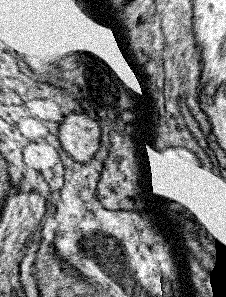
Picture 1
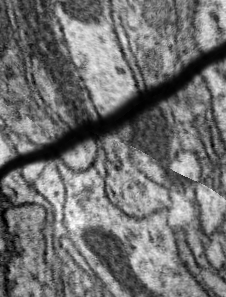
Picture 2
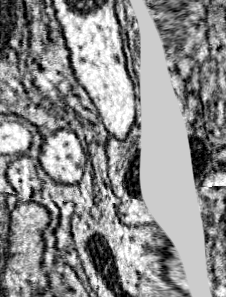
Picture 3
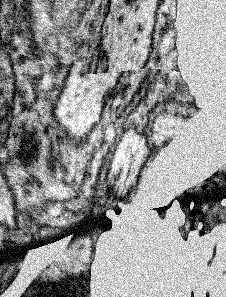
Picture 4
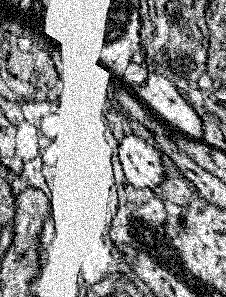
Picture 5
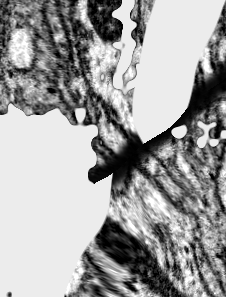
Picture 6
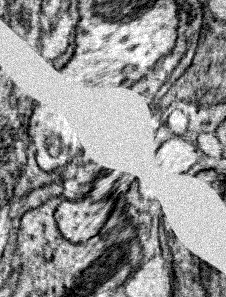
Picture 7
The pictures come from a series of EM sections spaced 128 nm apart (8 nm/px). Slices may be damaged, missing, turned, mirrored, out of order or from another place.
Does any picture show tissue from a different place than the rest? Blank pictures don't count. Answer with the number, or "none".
none

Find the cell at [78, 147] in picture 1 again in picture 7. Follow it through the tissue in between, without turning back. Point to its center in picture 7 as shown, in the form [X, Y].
[74, 222]

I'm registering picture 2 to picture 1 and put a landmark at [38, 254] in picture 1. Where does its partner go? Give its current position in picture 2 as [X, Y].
[52, 246]

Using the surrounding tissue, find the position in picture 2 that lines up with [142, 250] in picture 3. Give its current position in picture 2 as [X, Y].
[170, 241]

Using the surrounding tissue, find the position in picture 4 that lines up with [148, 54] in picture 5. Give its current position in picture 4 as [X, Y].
[96, 40]

